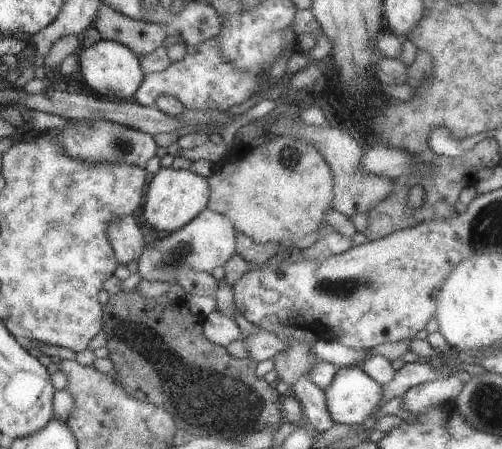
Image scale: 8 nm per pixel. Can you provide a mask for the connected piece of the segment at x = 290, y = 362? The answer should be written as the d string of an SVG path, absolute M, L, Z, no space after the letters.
M291 342L286 346L288 346L286 352L279 352L272 356L273 369L276 371L277 380L282 380L290 388L299 376L307 376L307 370L316 358L309 353L310 344Z

